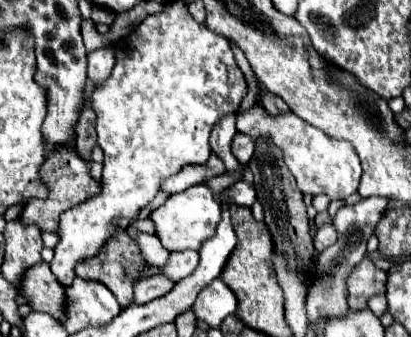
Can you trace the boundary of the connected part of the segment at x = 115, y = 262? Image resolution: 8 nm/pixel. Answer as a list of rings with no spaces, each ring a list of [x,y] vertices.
[[[121,229],[121,231],[117,231],[117,235],[113,239],[109,239],[109,243],[103,247],[103,251],[99,251],[97,257],[77,263],[75,273],[81,279],[91,279],[91,281],[103,283],[115,295],[121,309],[125,309],[125,307],[129,307],[133,303],[133,279],[135,279],[135,283],[139,279],[143,279],[143,269],[145,267],[151,267],[151,265],[143,259],[137,243],[133,239],[129,239],[127,231]]]

